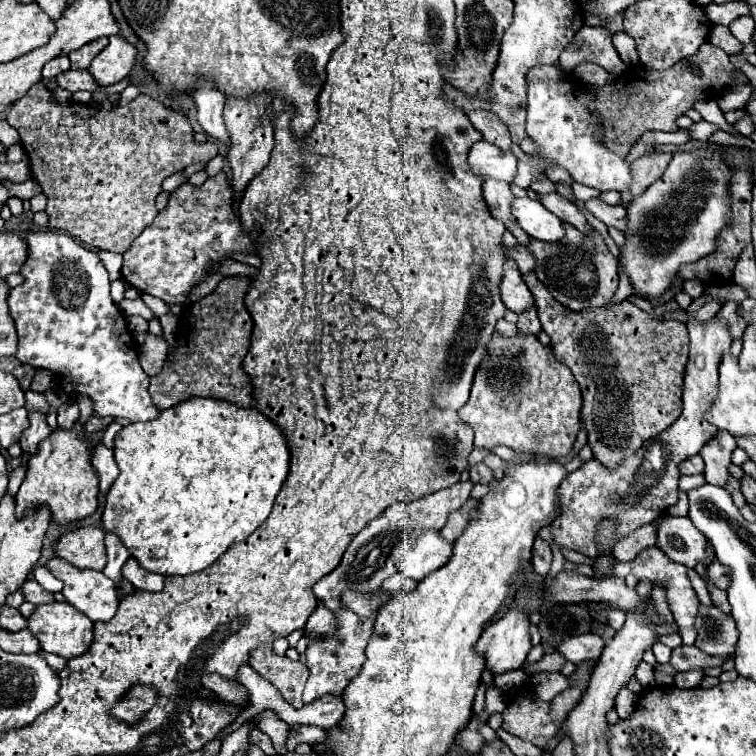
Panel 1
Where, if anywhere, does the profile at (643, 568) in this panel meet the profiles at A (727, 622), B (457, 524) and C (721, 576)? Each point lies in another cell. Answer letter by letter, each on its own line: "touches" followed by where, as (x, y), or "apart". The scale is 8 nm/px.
A: touches (695, 626)
B: apart
C: apart

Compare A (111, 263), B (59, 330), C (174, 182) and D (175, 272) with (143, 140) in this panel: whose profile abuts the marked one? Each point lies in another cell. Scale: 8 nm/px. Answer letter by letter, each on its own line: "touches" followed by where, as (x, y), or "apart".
A: touches (111, 251)
B: touches (69, 235)
C: touches (168, 177)
D: touches (140, 233)

